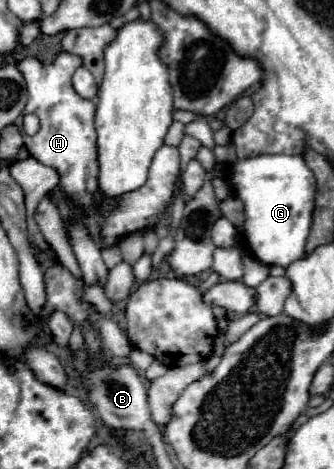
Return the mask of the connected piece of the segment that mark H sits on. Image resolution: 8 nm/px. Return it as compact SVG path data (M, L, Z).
M59 52L51 64L43 64L37 58L27 56L17 66L27 82L29 92L23 116L35 114L41 120L41 128L35 136L23 134L27 150L39 162L53 166L61 174L61 186L65 192L73 196L79 206L93 212L93 202L101 198L101 192L97 190L97 136L93 124L95 104L91 100L77 98L77 92L71 84L75 70L81 66L81 58Z

